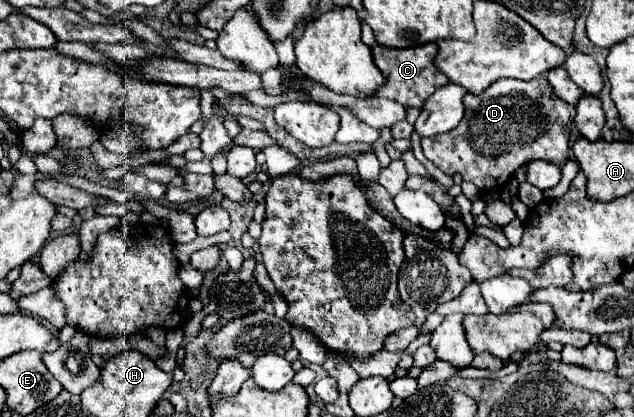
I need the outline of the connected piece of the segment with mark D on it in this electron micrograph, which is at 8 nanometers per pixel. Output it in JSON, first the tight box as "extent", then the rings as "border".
{"extent":[422,75,576,193],"border":[[[544,75],[532,81],[500,79],[484,93],[464,97],[466,113],[460,125],[440,137],[424,137],[422,151],[446,175],[460,173],[480,191],[492,193],[504,187],[514,171],[530,161],[544,159],[562,167],[570,157],[570,131],[576,107],[554,95]]]}

